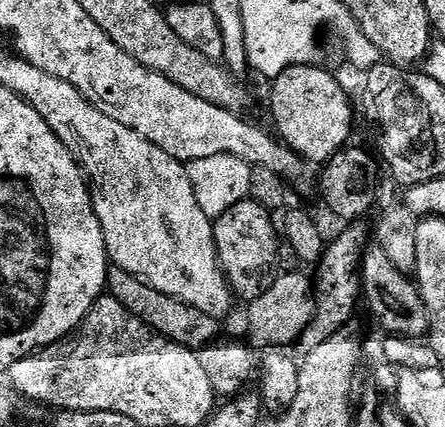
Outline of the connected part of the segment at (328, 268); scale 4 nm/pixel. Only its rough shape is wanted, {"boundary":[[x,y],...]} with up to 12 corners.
{"boundary":[[351,223],[323,251],[313,276],[315,313],[301,334],[321,347],[361,305],[369,248]]}

